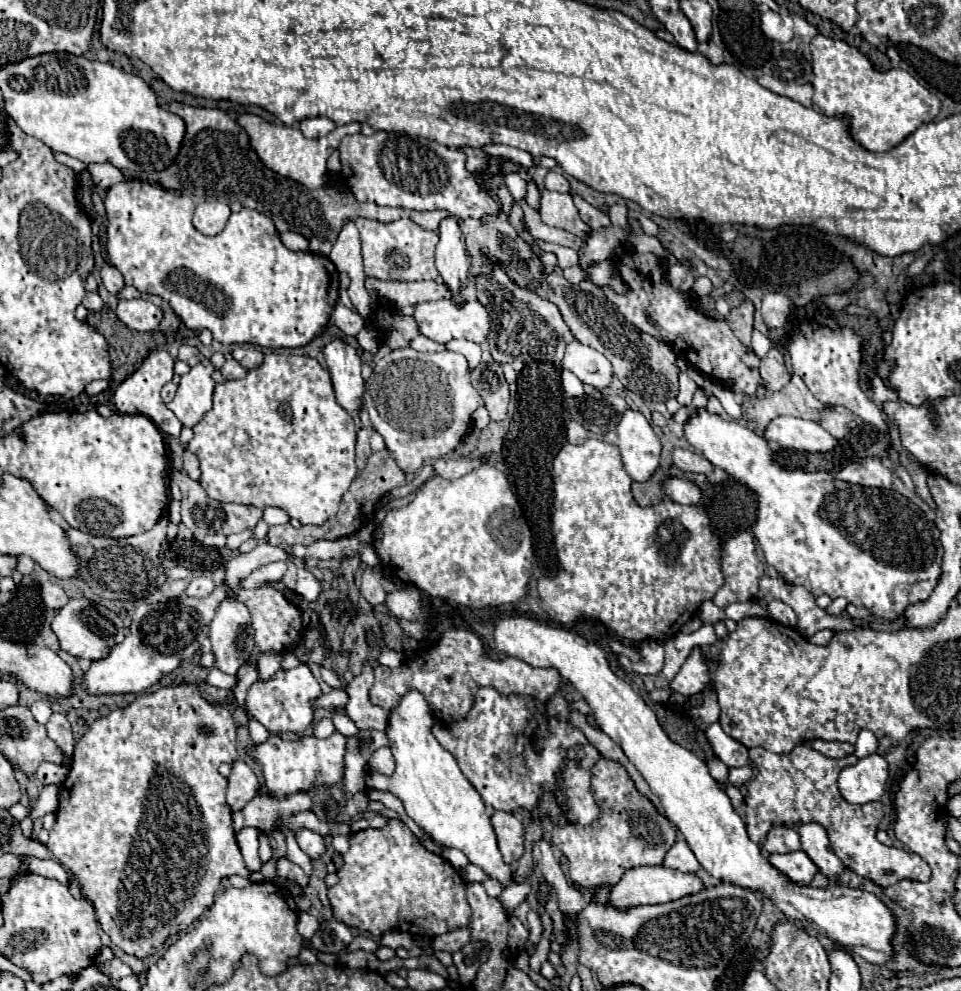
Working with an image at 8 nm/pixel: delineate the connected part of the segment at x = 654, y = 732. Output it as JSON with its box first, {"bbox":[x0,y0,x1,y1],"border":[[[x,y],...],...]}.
{"bbox":[493,615,897,965],"border":[[[525,615],[497,617],[493,623],[495,647],[499,651],[523,659],[533,667],[557,669],[561,677],[587,699],[601,731],[625,751],[629,761],[649,783],[651,791],[661,799],[669,821],[681,831],[699,865],[709,875],[761,891],[761,895],[775,901],[777,909],[781,909],[787,919],[807,923],[815,931],[827,935],[837,945],[853,951],[873,965],[885,965],[895,957],[893,935],[897,931],[897,921],[893,911],[877,895],[861,889],[851,889],[845,885],[831,885],[827,889],[799,887],[787,877],[781,877],[781,873],[777,873],[777,869],[763,859],[759,845],[751,843],[747,837],[743,819],[733,811],[725,791],[717,789],[717,781],[709,775],[705,761],[667,737],[653,709],[637,691],[633,691],[609,669],[601,647],[587,643],[573,631],[549,627],[547,623]]]}

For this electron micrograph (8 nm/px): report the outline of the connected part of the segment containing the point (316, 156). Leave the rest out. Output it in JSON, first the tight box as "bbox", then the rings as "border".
{"bbox":[237,115,361,189],"border":[[[241,115],[237,123],[247,131],[249,145],[257,153],[257,157],[263,161],[263,165],[287,179],[293,179],[307,189],[319,189],[327,181],[327,167],[325,161],[338,149],[341,140],[348,135],[360,133],[361,124],[352,122],[344,126],[337,126],[331,133],[320,139],[307,139],[299,129],[287,127],[287,125],[273,125],[257,115]]]}

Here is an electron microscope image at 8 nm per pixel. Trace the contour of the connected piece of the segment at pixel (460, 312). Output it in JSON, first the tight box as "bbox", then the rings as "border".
{"bbox":[413,299,489,343],"border":[[[451,299],[419,303],[415,305],[413,319],[419,327],[419,333],[437,343],[449,343],[451,339],[461,339],[461,337],[475,343],[483,343],[489,335],[489,313],[479,301],[467,301],[465,305],[455,305]]]}

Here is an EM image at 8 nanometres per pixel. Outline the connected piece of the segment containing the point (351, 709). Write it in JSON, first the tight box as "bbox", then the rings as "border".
{"bbox":[345,665,387,731],"border":[[[365,665],[361,675],[357,675],[349,685],[347,685],[347,695],[349,701],[345,705],[349,719],[359,727],[359,729],[377,729],[385,731],[385,721],[387,721],[387,711],[373,705],[369,701],[369,689],[373,685],[373,669],[371,665]]]}

